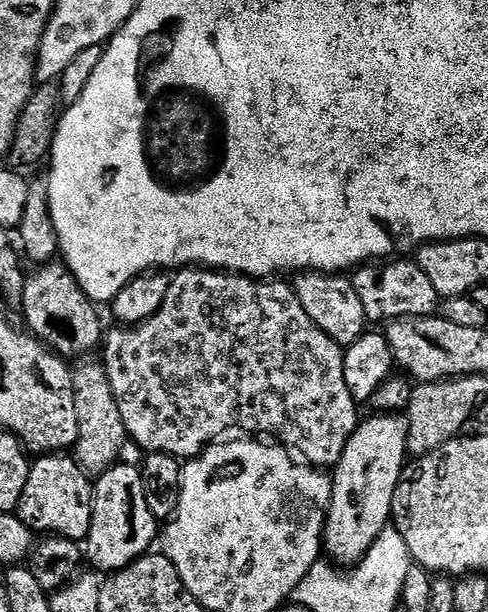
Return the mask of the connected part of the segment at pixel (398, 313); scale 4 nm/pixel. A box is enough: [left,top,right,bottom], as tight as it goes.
[351,260,441,324]

